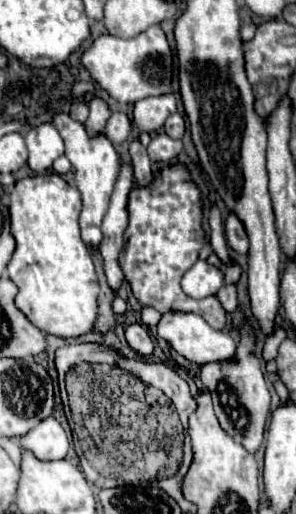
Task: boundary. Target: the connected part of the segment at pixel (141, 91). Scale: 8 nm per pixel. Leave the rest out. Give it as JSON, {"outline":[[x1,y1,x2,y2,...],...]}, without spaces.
{"outline":[[151,26,143,34,135,38,115,38,115,36,99,36,91,48,81,56,83,66,91,72,93,80,109,92,119,104,133,104,147,96,167,94,171,90,171,70,173,58,167,38,159,26]]}

